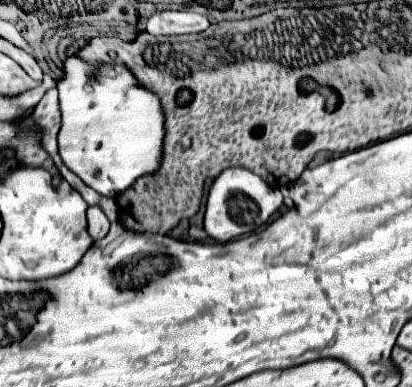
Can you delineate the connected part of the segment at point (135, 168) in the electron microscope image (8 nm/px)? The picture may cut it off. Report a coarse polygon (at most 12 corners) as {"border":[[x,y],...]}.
{"border":[[66,57],[59,155],[116,197],[158,169],[160,99]]}

